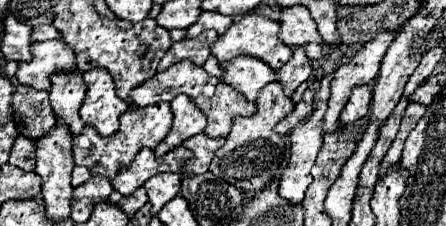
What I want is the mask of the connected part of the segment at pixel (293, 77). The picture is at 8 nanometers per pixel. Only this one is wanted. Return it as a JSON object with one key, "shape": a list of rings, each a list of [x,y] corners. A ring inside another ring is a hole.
{"shape":[[[295,48],[293,56],[287,64],[283,64],[283,68],[277,72],[277,80],[281,82],[283,90],[287,96],[293,96],[293,92],[297,90],[299,84],[303,84],[307,78],[311,76],[311,62],[305,56],[305,48]]]}

